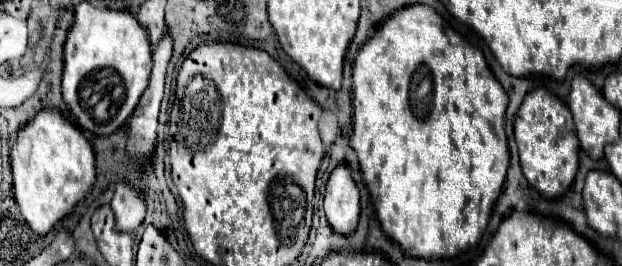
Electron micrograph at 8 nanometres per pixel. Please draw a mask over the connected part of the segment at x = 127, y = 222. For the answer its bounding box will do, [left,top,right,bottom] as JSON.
[110,182,146,234]

